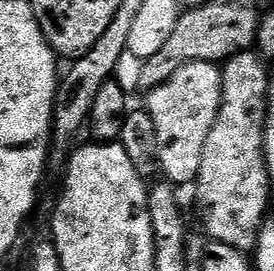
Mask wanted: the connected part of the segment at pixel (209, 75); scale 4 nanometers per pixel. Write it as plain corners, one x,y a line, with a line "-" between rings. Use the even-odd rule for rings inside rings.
211,61
187,63
187,67
179,67
167,83
148,90
147,112
155,123
155,139
159,139
157,164
174,186
192,186
196,182
203,163
203,147
207,144
207,135
211,135
211,127
215,127
222,95
221,71

